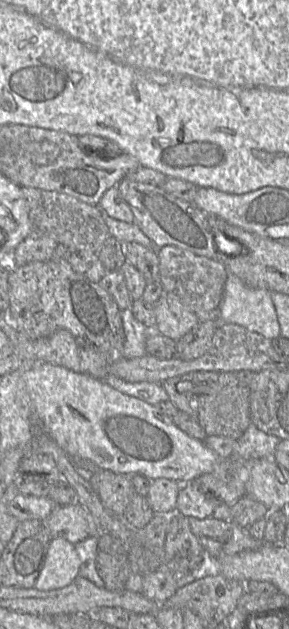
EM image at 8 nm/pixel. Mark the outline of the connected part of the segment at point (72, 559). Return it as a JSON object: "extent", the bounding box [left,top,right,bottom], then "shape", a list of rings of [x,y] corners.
{"extent":[34,538,80,591],"shape":[[[63,538],[52,539],[34,588],[50,591],[66,587],[78,577],[79,567],[80,560],[74,544]]]}

